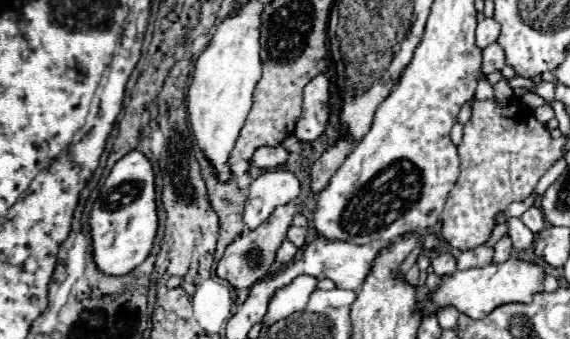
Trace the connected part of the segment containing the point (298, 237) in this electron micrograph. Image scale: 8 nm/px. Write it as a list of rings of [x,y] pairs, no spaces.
[[[295,215],[291,227],[287,229],[287,239],[297,245],[297,247],[303,247],[305,243],[305,237],[307,237],[307,231],[309,231],[309,223],[303,215]]]

